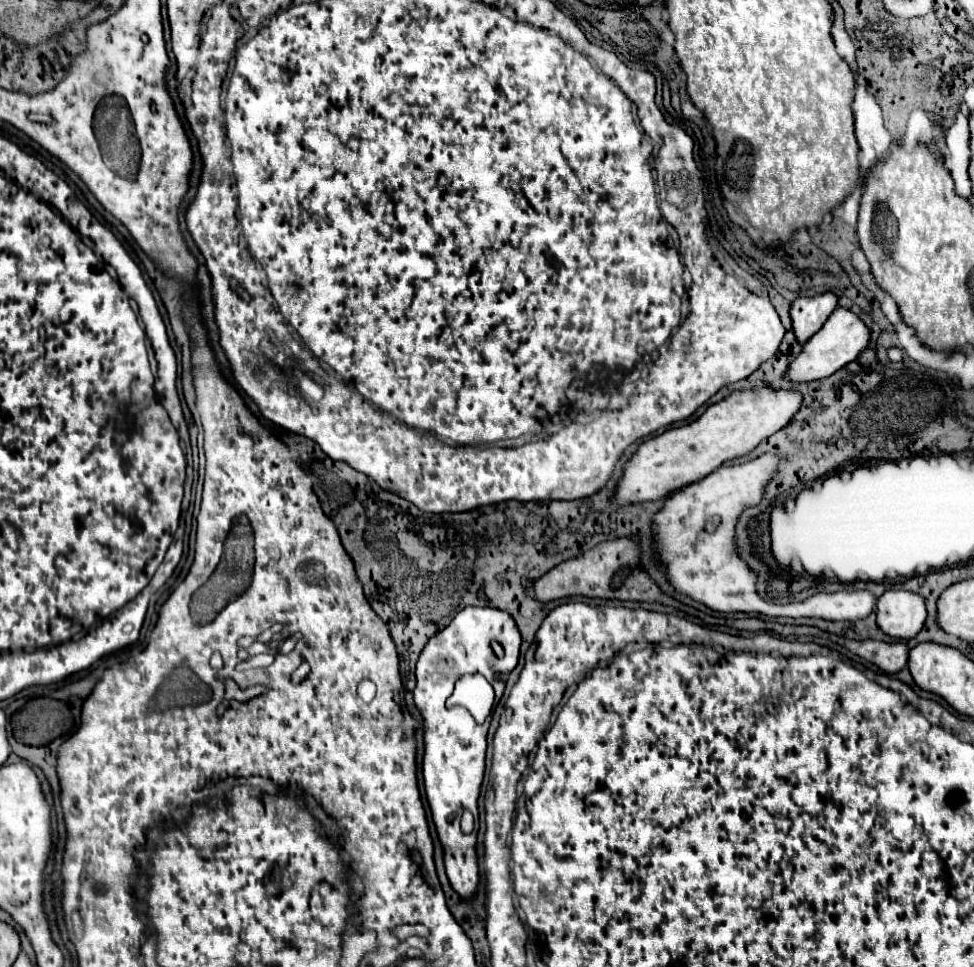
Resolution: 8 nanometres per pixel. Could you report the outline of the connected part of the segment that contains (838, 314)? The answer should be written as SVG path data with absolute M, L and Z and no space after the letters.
M837 308L823 324L823 328L807 340L801 354L787 366L783 378L789 382L811 382L827 378L839 368L843 368L847 362L855 360L861 354L861 350L867 348L867 344L869 344L869 328L853 312Z

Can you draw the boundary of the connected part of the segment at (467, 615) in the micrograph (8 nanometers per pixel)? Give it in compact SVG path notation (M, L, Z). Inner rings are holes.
M463 608L453 622L433 636L417 662L417 688L415 688L415 704L425 718L425 758L423 758L423 778L425 792L431 806L433 822L439 834L439 842L445 854L447 878L453 890L471 900L479 888L479 866L477 866L477 831L479 829L478 798L485 772L485 748L487 748L487 728L489 720L483 724L475 724L469 711L462 706L447 708L446 700L453 692L455 682L463 674L479 672L483 674L491 686L495 688L495 696L501 698L505 690L505 682L509 672L517 666L519 660L521 636L513 622L513 618L497 608ZM463 810L469 810L474 817L474 830L465 836L459 828Z

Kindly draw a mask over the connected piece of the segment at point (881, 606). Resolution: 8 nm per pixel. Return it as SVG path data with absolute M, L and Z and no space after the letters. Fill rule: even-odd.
M887 590L877 600L877 626L893 638L913 638L927 618L925 602L907 590Z

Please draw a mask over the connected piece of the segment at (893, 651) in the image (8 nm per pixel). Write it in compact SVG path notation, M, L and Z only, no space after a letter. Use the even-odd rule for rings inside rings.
M847 640L847 650L873 662L875 666L879 666L883 672L889 672L889 674L905 668L909 658L909 648L903 642L887 644L879 640L863 640L863 642Z

